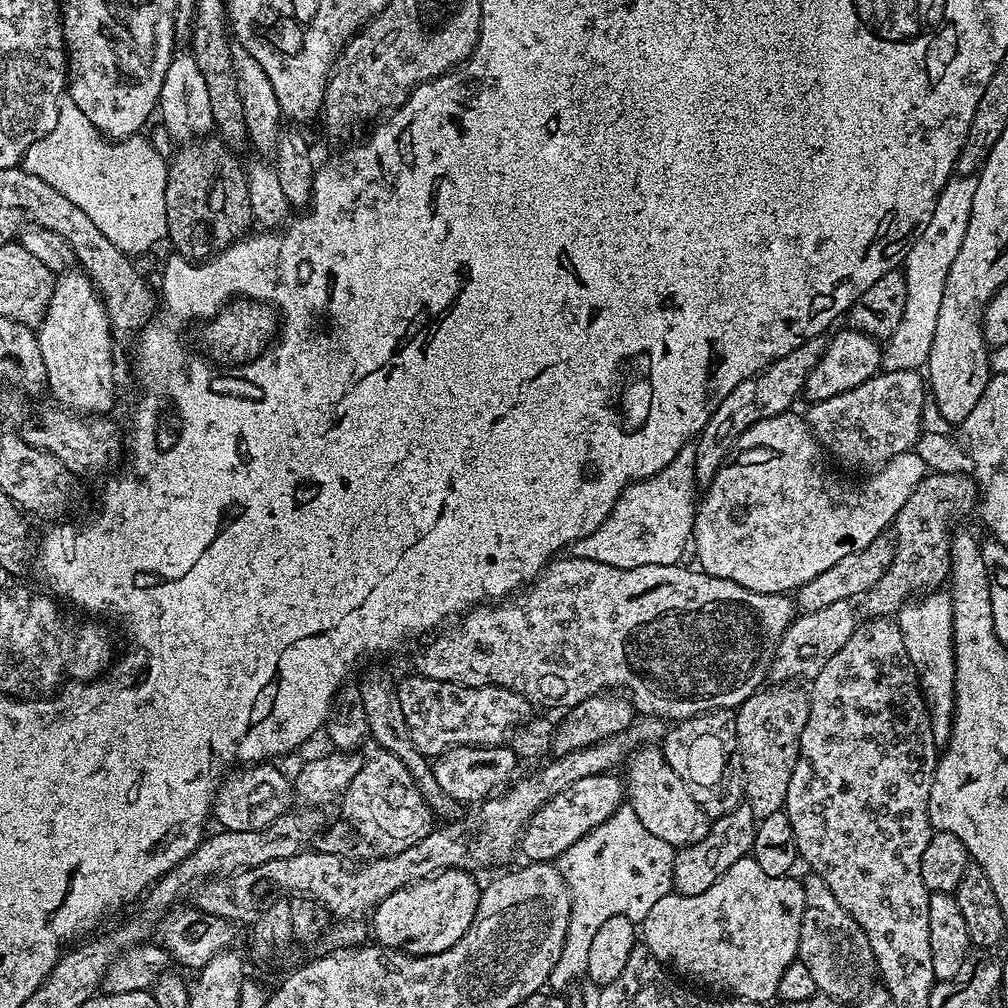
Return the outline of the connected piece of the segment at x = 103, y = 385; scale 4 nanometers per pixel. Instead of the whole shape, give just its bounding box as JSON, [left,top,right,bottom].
[38,270,116,414]

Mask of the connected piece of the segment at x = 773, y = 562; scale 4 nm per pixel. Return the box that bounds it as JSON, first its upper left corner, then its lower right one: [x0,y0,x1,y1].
[691,410,926,594]

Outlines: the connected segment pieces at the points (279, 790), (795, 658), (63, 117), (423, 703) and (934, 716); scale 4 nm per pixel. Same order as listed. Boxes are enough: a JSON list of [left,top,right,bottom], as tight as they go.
[[212,762,294,832],[770,600,858,682],[22,98,169,254],[398,674,534,758],[898,590,956,746]]

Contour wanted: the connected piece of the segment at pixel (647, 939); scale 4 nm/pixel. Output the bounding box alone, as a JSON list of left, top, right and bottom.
[642,855,804,1005]

